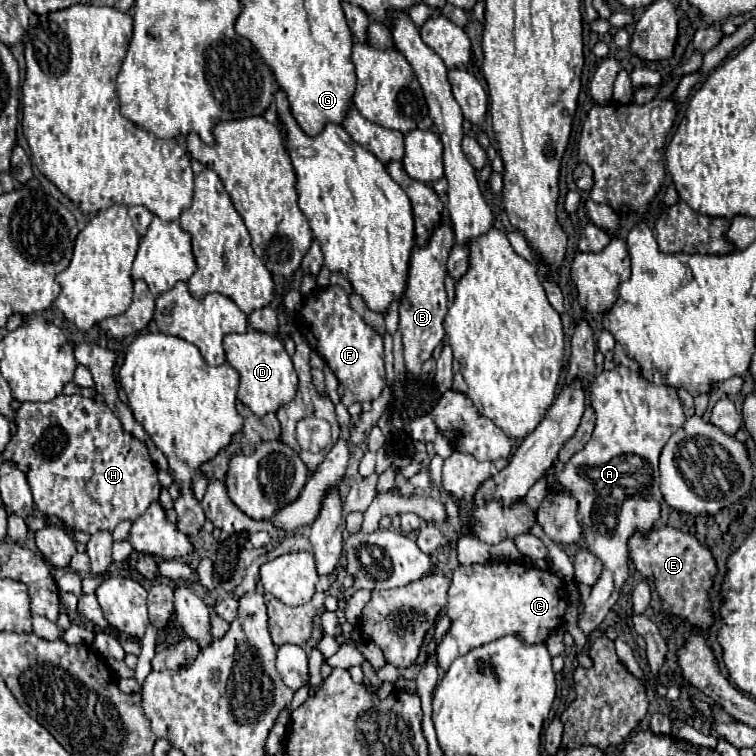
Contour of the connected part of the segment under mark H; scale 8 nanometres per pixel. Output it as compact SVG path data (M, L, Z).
M80 393L58 395L48 403L22 403L14 423L16 433L8 441L2 457L26 475L34 503L46 517L58 517L68 527L90 535L98 531L112 533L120 521L134 521L158 499L162 485L158 483L156 467L150 461L146 445L126 433L118 417L104 403L86 399Z

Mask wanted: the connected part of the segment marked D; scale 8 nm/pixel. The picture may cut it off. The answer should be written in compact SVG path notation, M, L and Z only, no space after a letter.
M248 329L246 333L230 333L224 337L226 361L240 373L238 401L242 401L258 417L276 413L282 405L292 401L298 389L298 377L292 367L292 359L284 349L284 343L268 333Z

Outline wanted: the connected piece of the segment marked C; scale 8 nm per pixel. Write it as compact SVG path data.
M516 561L458 565L452 575L446 605L446 615L452 625L436 649L438 665L446 671L456 657L504 635L518 635L526 645L544 643L548 635L564 623L566 607L568 595L564 583L548 569L542 571Z

